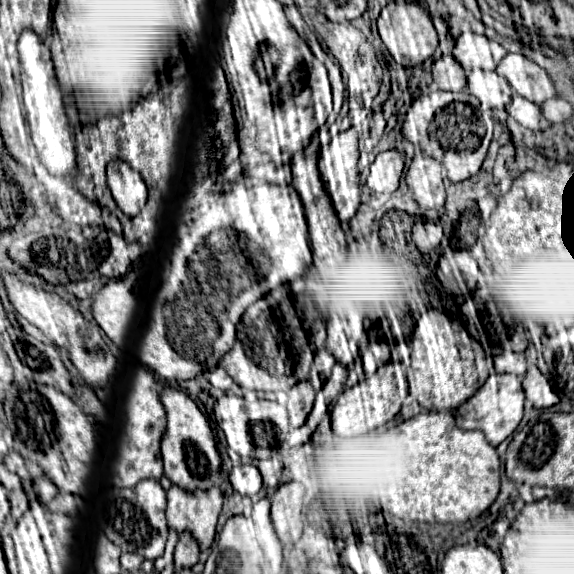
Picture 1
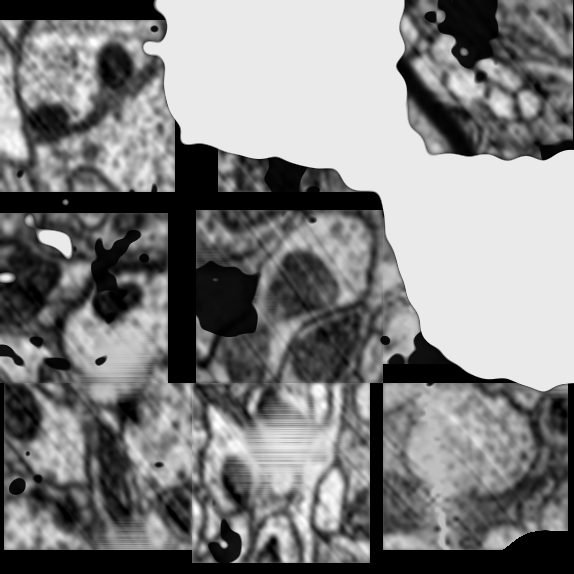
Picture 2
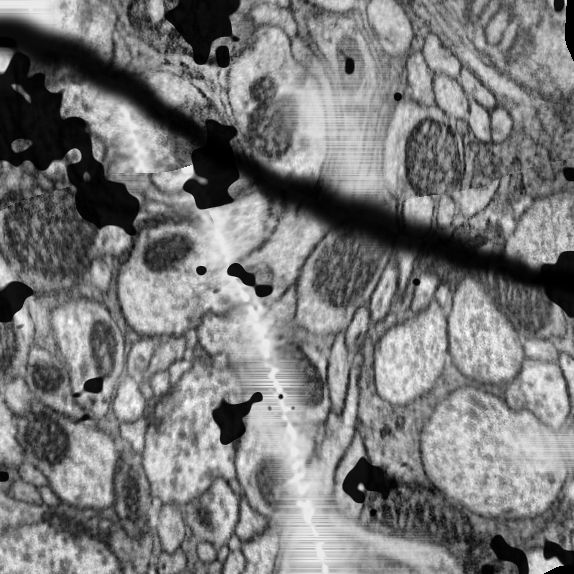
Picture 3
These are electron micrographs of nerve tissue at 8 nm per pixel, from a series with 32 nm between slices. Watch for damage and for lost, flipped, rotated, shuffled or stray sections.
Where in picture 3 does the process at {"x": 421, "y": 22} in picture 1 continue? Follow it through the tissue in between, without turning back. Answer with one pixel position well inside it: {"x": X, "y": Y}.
{"x": 393, "y": 28}

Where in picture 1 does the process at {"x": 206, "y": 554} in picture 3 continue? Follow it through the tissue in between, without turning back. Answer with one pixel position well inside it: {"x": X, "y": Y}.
{"x": 129, "y": 561}

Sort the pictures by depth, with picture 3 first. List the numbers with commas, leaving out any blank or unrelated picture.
3, 2, 1

